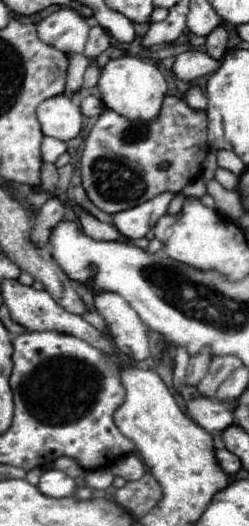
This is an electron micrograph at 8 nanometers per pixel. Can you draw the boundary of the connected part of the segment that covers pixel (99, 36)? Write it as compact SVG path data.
M101 26L91 28L89 40L87 40L87 44L85 44L83 54L93 60L93 58L97 58L101 52L105 52L107 48L109 48L109 34L107 34Z

